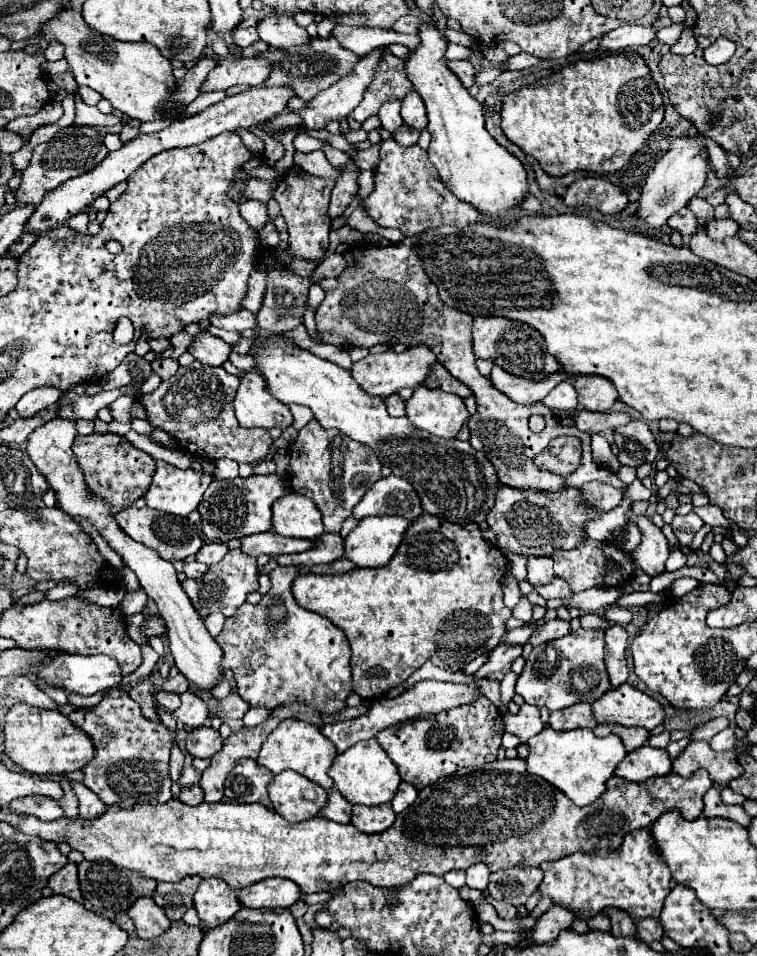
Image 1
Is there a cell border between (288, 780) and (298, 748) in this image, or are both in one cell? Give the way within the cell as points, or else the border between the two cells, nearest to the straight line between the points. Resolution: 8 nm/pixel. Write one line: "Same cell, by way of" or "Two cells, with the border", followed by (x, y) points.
Two cells, with the border (274, 774), (281, 774), (281, 771), (286, 770), (296, 771), (299, 775), (309, 779), (309, 781), (317, 783), (318, 786), (328, 790)

